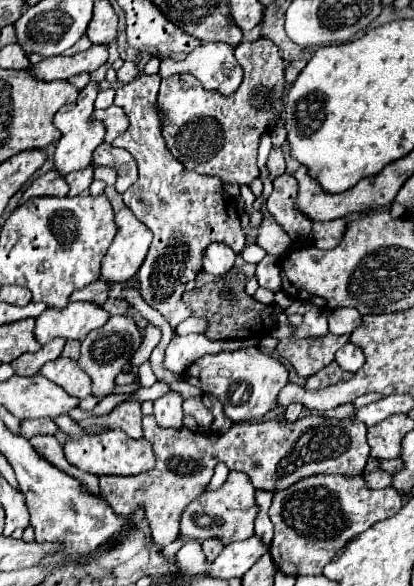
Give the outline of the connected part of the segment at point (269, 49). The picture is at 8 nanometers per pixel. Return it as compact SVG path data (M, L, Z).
M256 39L236 47L236 59L244 69L244 81L234 95L206 91L194 75L176 73L160 83L158 107L164 113L162 135L172 155L190 171L218 175L226 183L250 185L260 177L256 165L258 143L270 133L284 113L284 59L270 39Z

